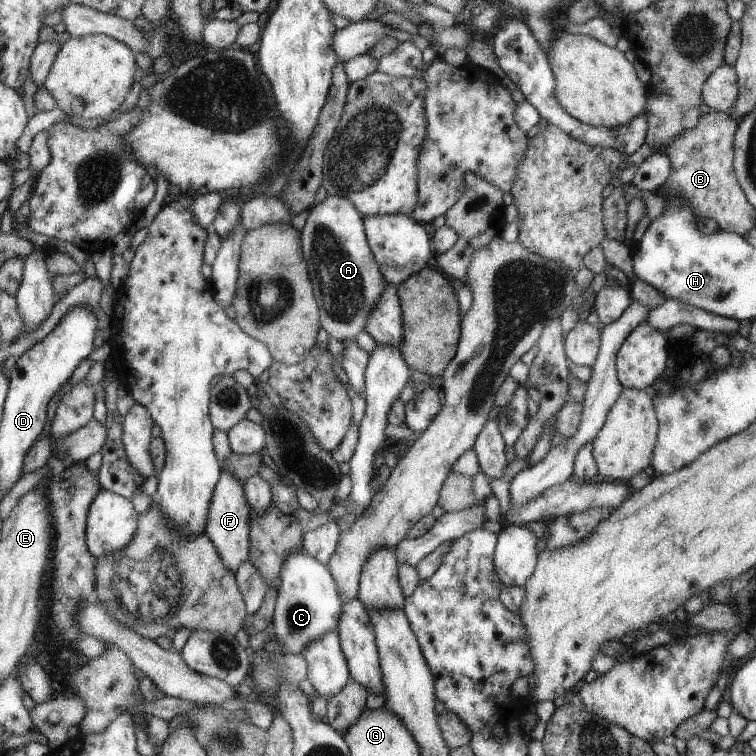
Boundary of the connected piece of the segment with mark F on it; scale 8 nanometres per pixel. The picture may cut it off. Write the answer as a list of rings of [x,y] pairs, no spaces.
[[[224,470],[212,491],[211,505],[209,506],[208,522],[204,528],[204,533],[215,544],[216,550],[220,552],[221,559],[225,566],[233,573],[237,566],[248,559],[249,532],[250,532],[250,514],[248,500],[244,492],[243,480],[231,474],[229,470]]]

